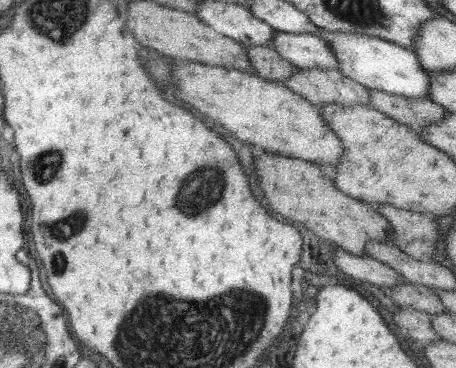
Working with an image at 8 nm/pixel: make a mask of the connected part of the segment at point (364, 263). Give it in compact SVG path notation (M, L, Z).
M337 248L332 250L334 264L338 264L344 274L350 274L354 278L360 278L366 282L372 282L379 287L391 288L395 284L401 284L405 278L392 270L384 261L372 256L360 256L348 252L346 249Z

